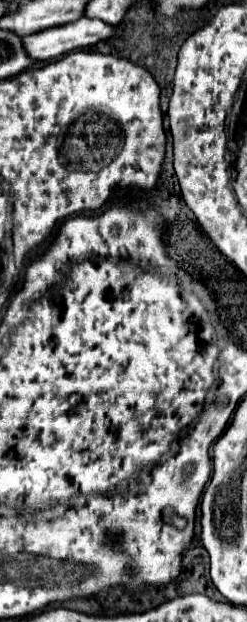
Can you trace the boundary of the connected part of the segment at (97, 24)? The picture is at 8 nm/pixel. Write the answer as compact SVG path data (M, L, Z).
M82 17L78 21L50 27L46 31L38 31L22 37L24 51L30 59L42 63L48 59L62 57L70 51L84 49L96 45L100 39L106 39L114 33L112 25L106 25L98 19Z

